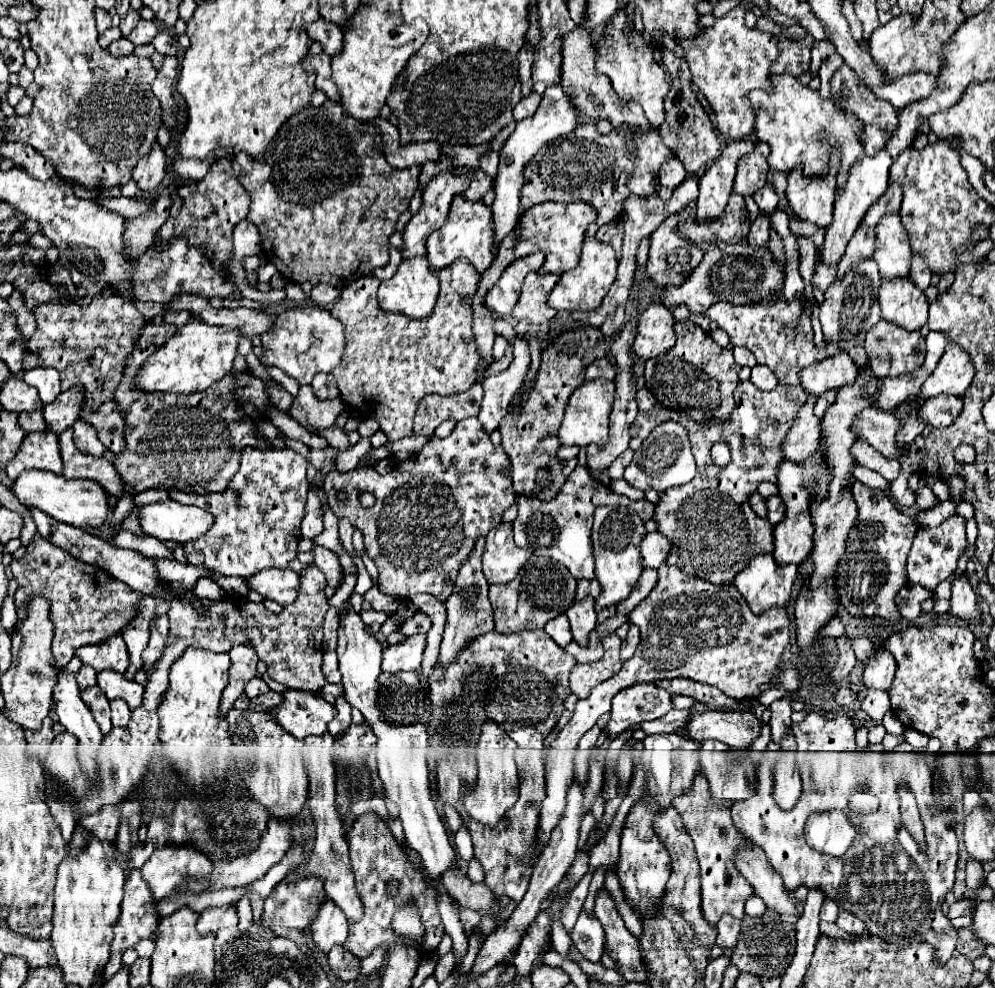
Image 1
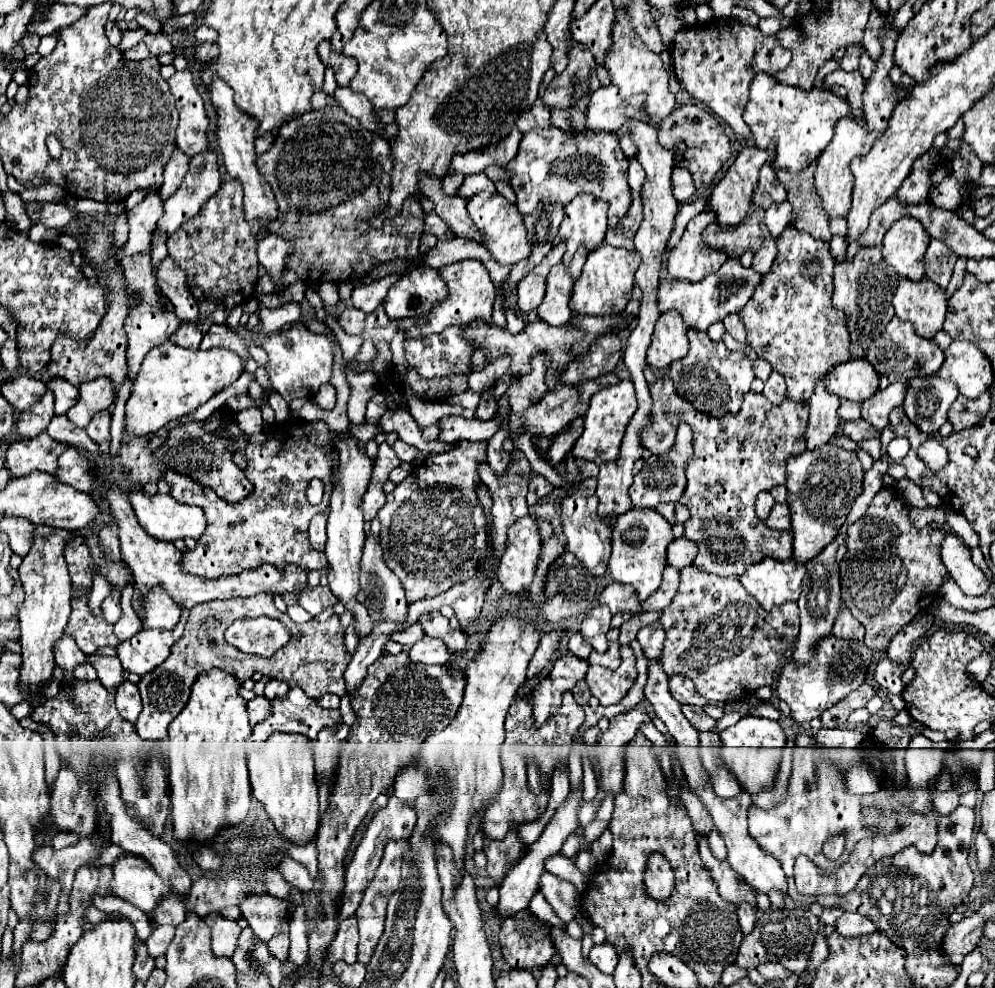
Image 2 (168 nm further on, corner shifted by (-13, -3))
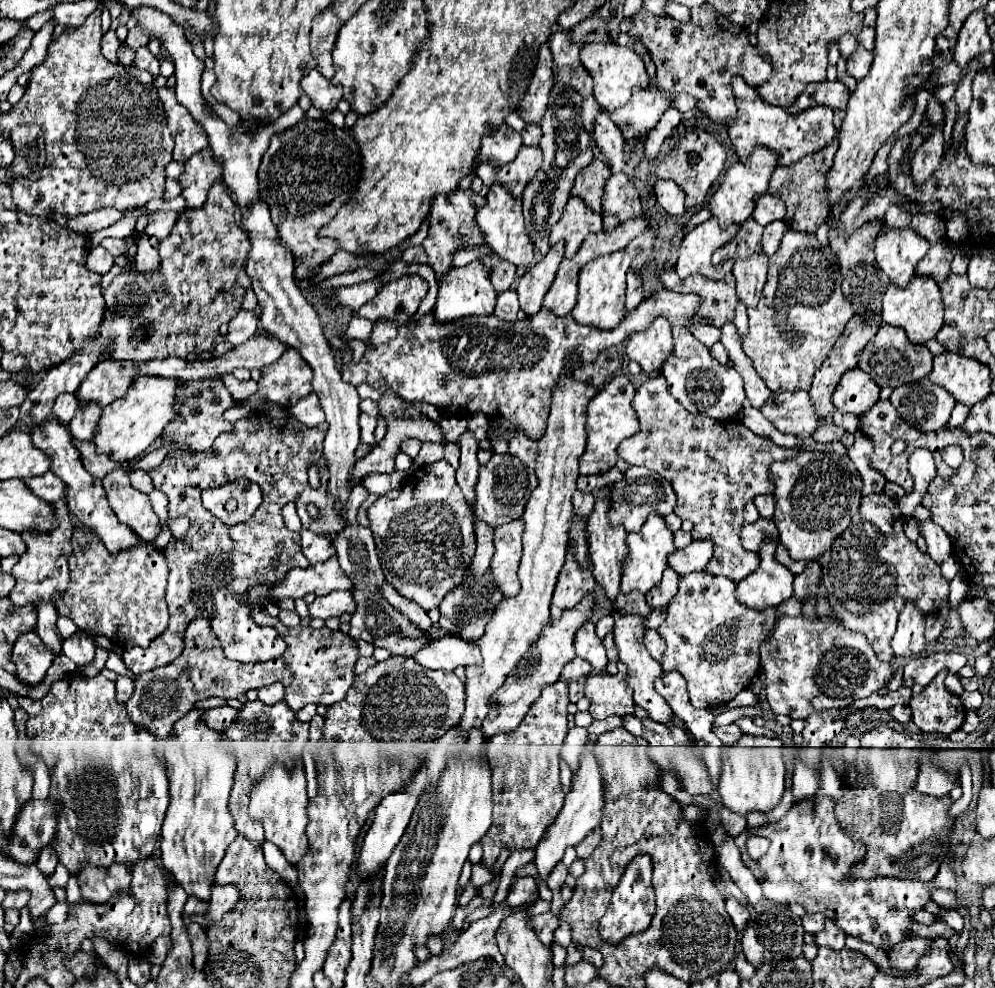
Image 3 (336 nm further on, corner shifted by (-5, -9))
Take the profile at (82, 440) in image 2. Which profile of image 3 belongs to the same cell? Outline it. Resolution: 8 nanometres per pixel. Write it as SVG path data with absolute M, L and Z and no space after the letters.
M74 440L76 448L82 452L82 462L84 462L84 468L96 476L96 478L104 478L104 474L110 474L112 470L116 468L124 468L124 470L130 470L130 464L128 462L112 462L108 456L98 456L94 452L94 444L92 442L82 442L82 440Z

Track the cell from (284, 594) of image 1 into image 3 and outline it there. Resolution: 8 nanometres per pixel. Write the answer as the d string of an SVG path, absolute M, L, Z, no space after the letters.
M332 592L328 596L318 596L316 602L310 604L310 616L322 620L342 616L344 612L352 614L352 610L356 610L356 602L350 592Z

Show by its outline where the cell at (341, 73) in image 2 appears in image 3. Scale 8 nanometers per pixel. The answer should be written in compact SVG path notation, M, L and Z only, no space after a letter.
M316 68L302 80L302 90L310 98L310 104L322 112L336 110L338 102L342 100L340 86L334 86L330 80L326 80Z

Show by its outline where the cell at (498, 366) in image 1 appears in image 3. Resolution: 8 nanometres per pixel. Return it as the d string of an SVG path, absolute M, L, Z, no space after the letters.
M506 290L502 294L498 294L498 304L494 314L502 320L514 322L516 320L516 312L518 312L518 296L514 290Z

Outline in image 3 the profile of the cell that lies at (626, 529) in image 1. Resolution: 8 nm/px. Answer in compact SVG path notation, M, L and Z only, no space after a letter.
M650 514L638 534L628 534L628 550L630 550L630 554L628 554L624 572L622 572L622 592L628 594L632 590L640 590L646 594L652 586L656 586L660 582L664 568L668 568L666 558L668 558L668 554L672 554L676 550L674 534L666 526L666 522L660 514Z

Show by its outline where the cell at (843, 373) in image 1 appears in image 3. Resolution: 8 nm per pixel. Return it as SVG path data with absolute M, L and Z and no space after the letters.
M852 368L840 378L832 394L832 404L842 412L862 416L878 402L878 394L880 386L876 386L868 374L864 374L860 368Z

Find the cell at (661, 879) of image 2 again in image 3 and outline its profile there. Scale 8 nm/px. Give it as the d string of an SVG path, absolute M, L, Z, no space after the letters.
M638 854L624 870L624 876L620 878L616 890L612 892L612 902L600 920L600 938L608 944L620 944L624 938L630 934L642 932L644 928L650 926L652 916L656 912L656 900L654 900L654 890L652 890L652 858L648 854Z

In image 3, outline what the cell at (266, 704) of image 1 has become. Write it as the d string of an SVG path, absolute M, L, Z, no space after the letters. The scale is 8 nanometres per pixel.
M218 706L218 708L210 708L202 714L202 722L212 728L212 730L224 730L226 726L230 726L238 716L238 710L230 708L230 706Z

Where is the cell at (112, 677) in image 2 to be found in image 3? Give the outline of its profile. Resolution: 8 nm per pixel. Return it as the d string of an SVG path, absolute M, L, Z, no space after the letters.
M80 630L62 642L62 652L70 660L74 660L78 666L84 666L84 664L92 662L94 660L94 650L96 650L96 646L94 646L92 638L88 634L80 632Z

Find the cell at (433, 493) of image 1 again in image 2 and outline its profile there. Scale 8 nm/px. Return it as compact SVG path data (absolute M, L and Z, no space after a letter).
M462 440L446 452L432 454L418 468L414 468L390 494L386 494L386 504L378 512L382 524L380 546L384 548L386 566L402 580L406 600L410 604L422 598L438 596L454 584L470 580L476 574L478 562L488 550L486 514L476 494L480 482L478 466L486 462L486 446L488 444Z

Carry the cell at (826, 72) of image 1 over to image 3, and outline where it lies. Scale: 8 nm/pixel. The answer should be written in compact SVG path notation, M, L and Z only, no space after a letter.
M844 34L844 38L840 38L838 46L840 46L840 52L848 58L852 54L852 50L856 50L856 46L858 46L856 36L854 34Z

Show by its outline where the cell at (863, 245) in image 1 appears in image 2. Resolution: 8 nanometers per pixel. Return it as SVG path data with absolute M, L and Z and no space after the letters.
M926 152L922 158L916 160L916 164L912 166L912 172L908 174L908 178L904 180L904 184L898 190L898 200L902 204L922 204L928 198L928 190L930 190L930 180L928 180L928 172L932 168L932 164L938 164L940 152Z

